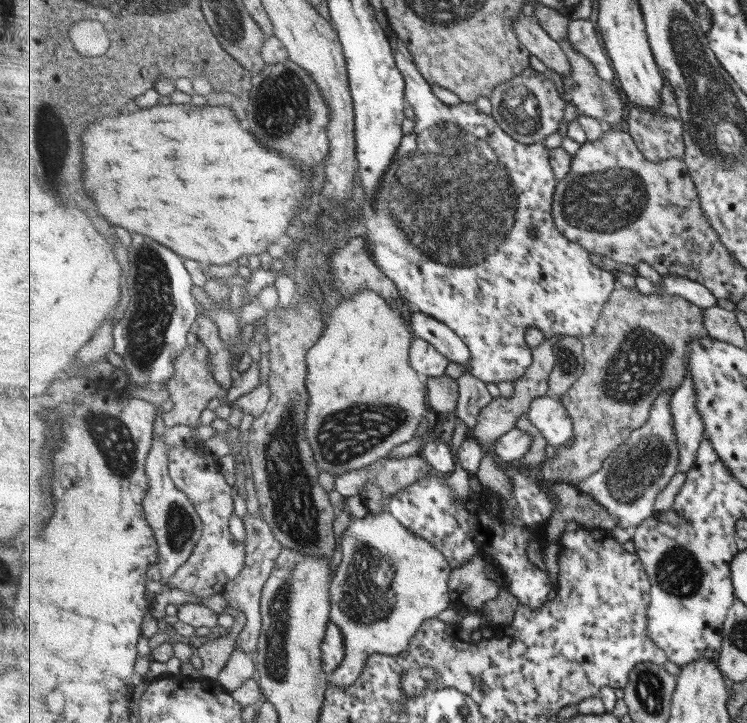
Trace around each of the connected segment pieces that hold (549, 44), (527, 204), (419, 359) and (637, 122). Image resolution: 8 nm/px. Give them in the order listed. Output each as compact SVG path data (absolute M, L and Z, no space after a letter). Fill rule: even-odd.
M535 15L519 16L513 22L513 28L530 53L539 58L547 68L556 72L561 79L571 76L573 69L569 55L563 51L560 42L542 27Z
M389 24L390 43L394 49L394 56L398 61L398 67L401 69L406 80L406 99L408 108L412 111L412 117L416 122L413 136L405 135L402 140L400 150L392 168L385 174L385 180L377 192L375 202L368 202L368 207L361 209L361 214L350 218L351 222L335 222L333 214L319 214L319 220L323 223L323 240L326 247L338 248L345 246L353 238L366 236L369 239L369 253L379 264L387 276L395 281L398 291L407 299L410 304L417 306L419 312L427 313L429 316L440 320L451 327L471 349L471 362L465 367L465 372L471 374L483 381L498 383L503 381L516 381L525 375L527 368L534 359L533 348L527 346L525 342L525 332L527 328L538 328L543 332L545 340L554 338L558 335L565 336L589 336L593 334L597 327L601 312L606 302L610 299L612 292L618 287L615 280L615 273L595 266L591 262L591 252L583 247L582 244L567 239L559 230L554 222L553 204L554 196L558 190L559 180L556 177L552 165L550 164L550 148L545 142L535 144L523 144L511 137L505 129L498 124L498 121L492 114L485 114L478 107L477 103L459 103L457 106L447 106L441 102L433 90L431 90L430 81L423 76L419 66L415 64L413 52L405 42L401 42L399 34ZM530 230L536 230L535 235L531 235Z
M415 337L414 344L411 346L411 364L419 375L425 378L445 376L449 361L449 358L443 356L434 344Z
M663 74L666 88L662 94L662 106L658 112L647 111L633 105L627 120L629 125L629 134L634 138L638 148L651 162L662 162L669 158L684 159L687 144L685 144L684 124L682 120L680 107L671 88L671 82Z

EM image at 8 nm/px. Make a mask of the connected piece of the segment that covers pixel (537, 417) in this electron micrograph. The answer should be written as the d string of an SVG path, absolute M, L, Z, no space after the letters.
M550 395L536 398L527 415L551 445L558 447L573 438L574 421L559 398Z

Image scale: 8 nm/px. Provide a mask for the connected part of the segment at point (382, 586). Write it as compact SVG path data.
M387 510L381 514L369 512L362 518L353 517L341 534L338 556L332 582L331 621L342 628L346 651L345 660L335 673L329 675L328 684L343 688L354 684L373 654L396 656L407 651L413 638L422 630L423 623L453 607L450 581L455 569L441 549L425 537L411 532Z

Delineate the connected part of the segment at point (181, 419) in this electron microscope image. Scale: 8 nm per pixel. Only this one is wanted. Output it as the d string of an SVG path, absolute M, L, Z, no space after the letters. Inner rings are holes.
M201 341L185 347L183 354L175 362L175 376L167 382L168 399L172 403L171 410L162 412L162 420L166 428L183 424L197 427L201 424L201 414L208 408L209 402L217 398L218 402L225 401L227 387L221 386L215 380L209 368L209 350Z

